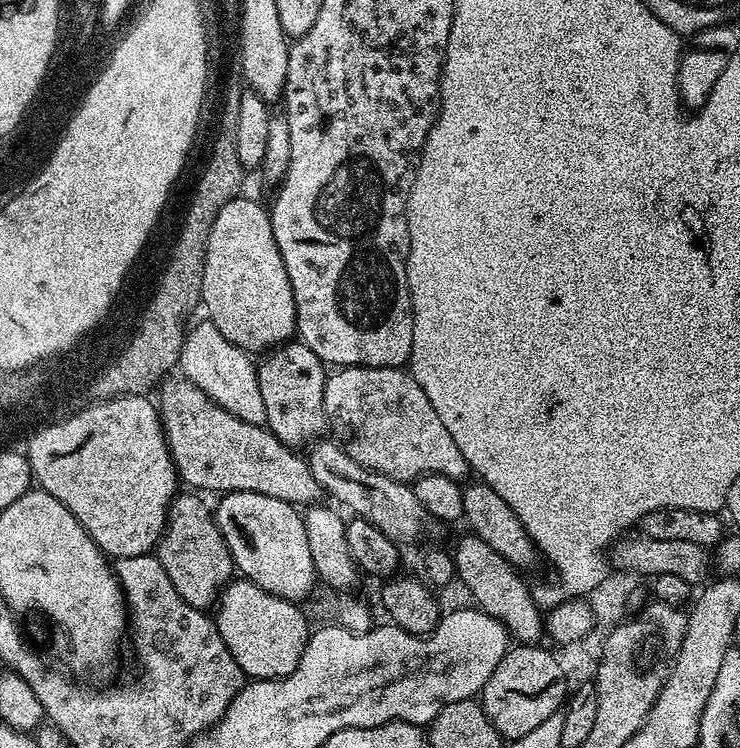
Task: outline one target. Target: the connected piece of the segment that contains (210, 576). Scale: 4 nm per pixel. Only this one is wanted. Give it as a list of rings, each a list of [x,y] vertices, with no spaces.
[[[188,490],[177,495],[168,507],[168,522],[154,555],[162,562],[162,570],[170,574],[174,590],[195,608],[211,609],[220,599],[225,584],[234,576],[232,555],[224,536],[218,530],[213,509],[203,500],[203,495]]]

